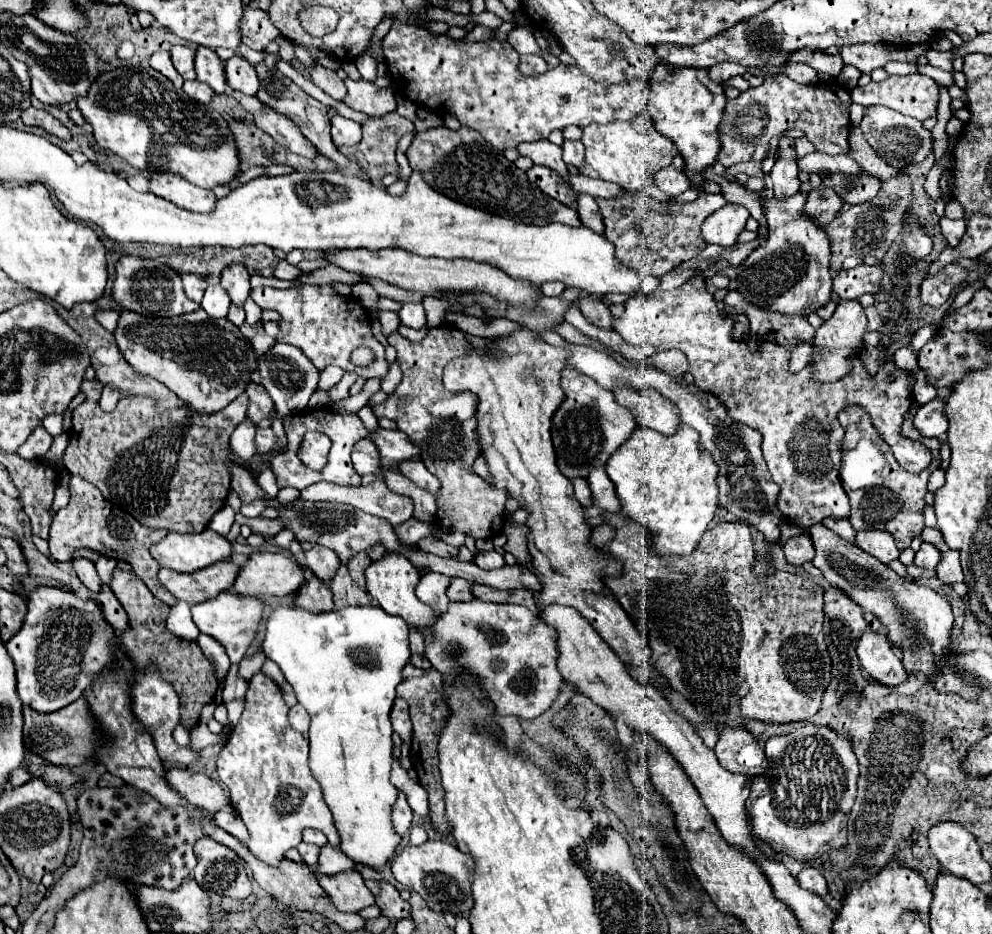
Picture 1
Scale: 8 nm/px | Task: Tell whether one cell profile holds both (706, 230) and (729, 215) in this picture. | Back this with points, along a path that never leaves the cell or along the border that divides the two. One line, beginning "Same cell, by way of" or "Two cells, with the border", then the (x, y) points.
Same cell, by way of (707, 229)

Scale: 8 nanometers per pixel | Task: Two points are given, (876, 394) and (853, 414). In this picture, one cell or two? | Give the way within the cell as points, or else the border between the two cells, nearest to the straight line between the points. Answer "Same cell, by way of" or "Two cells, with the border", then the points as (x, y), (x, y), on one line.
Two cells, with the border (844, 440), (845, 430), (841, 423), (839, 423), (837, 415), (847, 405), (862, 405), (868, 410), (877, 431)

